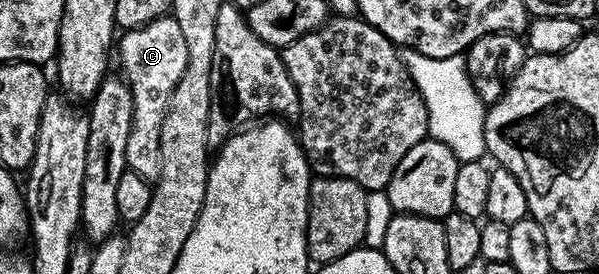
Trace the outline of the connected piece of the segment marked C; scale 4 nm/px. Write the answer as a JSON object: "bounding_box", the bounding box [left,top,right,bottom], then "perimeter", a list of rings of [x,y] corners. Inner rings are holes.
{"bounding_box":[119,16,187,184],"perimeter":[[[166,16],[151,20],[134,30],[124,31],[119,38],[119,50],[120,46],[120,73],[129,83],[133,97],[131,136],[127,136],[128,171],[137,173],[153,184],[161,175],[159,140],[165,113],[183,72],[187,72],[187,40],[183,40],[183,31],[176,20]]]}

